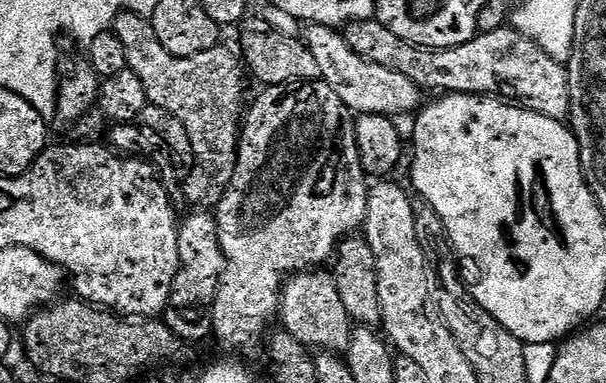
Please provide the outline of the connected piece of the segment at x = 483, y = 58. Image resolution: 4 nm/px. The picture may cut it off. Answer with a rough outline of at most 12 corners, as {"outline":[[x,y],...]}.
{"outline":[[377,20],[349,48],[420,91],[482,94],[560,120],[564,63],[514,28],[448,50]]}

